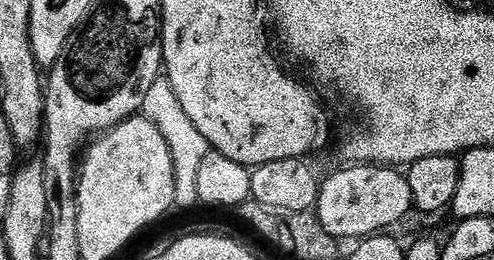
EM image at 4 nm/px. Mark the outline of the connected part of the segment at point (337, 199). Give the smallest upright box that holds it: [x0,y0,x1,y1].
[315,163,414,239]

